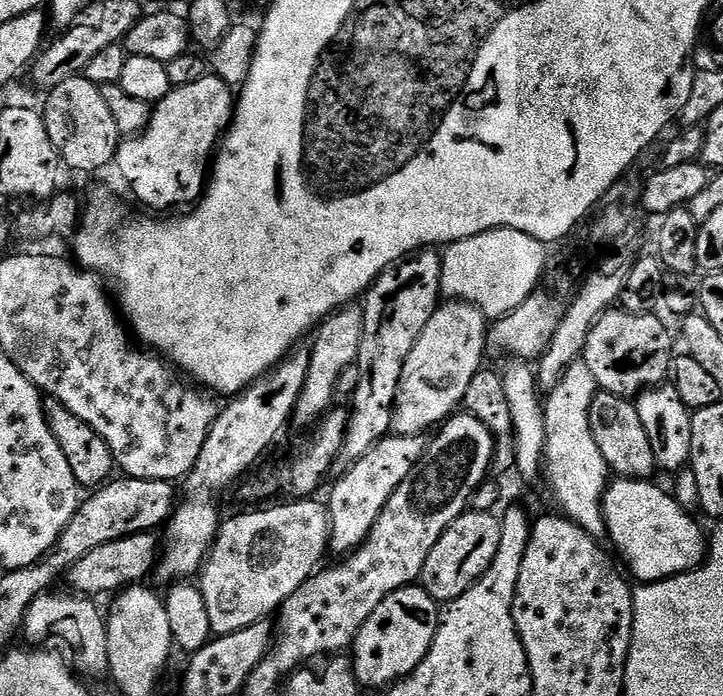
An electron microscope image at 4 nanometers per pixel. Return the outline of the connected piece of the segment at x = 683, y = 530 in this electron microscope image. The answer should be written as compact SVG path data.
M616 478L604 491L604 527L607 539L612 539L614 547L620 551L624 559L623 567L637 576L637 581L653 584L659 580L669 580L672 576L680 576L683 572L691 572L699 568L706 559L706 532L696 525L697 517L678 506L675 495L671 491L663 492L656 482L647 480L626 480Z

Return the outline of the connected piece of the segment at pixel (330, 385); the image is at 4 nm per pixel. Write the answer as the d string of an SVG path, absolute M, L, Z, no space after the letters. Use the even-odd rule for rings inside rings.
M356 302L345 304L343 308L320 321L315 333L316 341L310 344L310 370L306 370L306 382L302 386L302 394L298 394L294 413L295 423L300 423L305 430L311 429L318 418L333 407L337 399L338 374L342 374L346 366L356 363L358 358L358 346L362 346L363 321L363 307Z

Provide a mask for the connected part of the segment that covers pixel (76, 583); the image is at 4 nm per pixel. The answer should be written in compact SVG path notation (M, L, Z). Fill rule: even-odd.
M143 532L127 536L114 542L106 542L106 546L97 546L82 558L82 562L74 562L74 566L66 573L66 581L73 593L89 598L101 598L107 592L119 593L121 590L139 585L147 576L153 575L162 552L162 544L156 532Z

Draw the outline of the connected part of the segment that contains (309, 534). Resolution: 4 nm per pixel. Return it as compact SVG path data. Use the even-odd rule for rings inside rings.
M296 498L284 503L288 504L264 508L261 512L244 512L229 520L227 517L221 523L220 533L198 576L198 587L202 598L206 600L210 626L216 636L234 634L249 628L254 622L268 620L273 614L279 613L286 598L290 598L290 594L294 594L311 576L316 575L325 563L324 555L329 555L332 538L332 520L328 517L327 503L320 498Z

